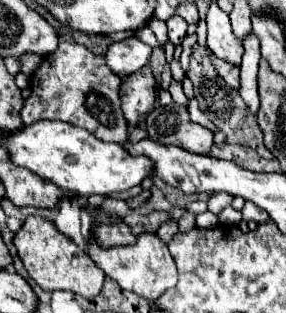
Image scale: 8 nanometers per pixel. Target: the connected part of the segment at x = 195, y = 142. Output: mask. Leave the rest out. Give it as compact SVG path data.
M170 103L166 107L156 107L146 119L148 139L160 145L176 145L190 153L208 153L212 147L212 131L192 123L188 109L184 105Z

